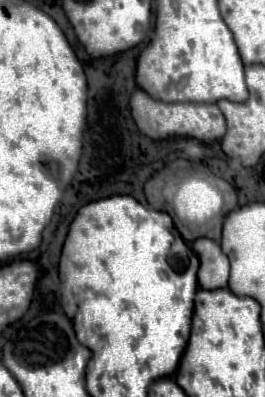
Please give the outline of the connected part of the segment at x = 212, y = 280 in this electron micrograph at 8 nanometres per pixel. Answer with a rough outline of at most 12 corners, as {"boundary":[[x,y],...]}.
{"boundary":[[197,238],[199,286],[227,288],[229,262],[221,246]]}

